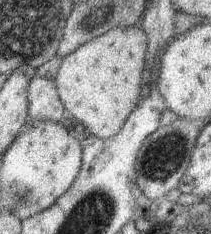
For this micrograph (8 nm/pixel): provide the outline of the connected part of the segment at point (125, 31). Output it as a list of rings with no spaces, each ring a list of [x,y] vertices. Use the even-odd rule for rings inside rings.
[[[117,26],[105,34],[79,45],[77,50],[64,56],[55,86],[59,100],[67,114],[82,125],[88,134],[101,140],[115,136],[129,115],[137,108],[141,98],[141,85],[148,38],[145,30],[138,26]]]

